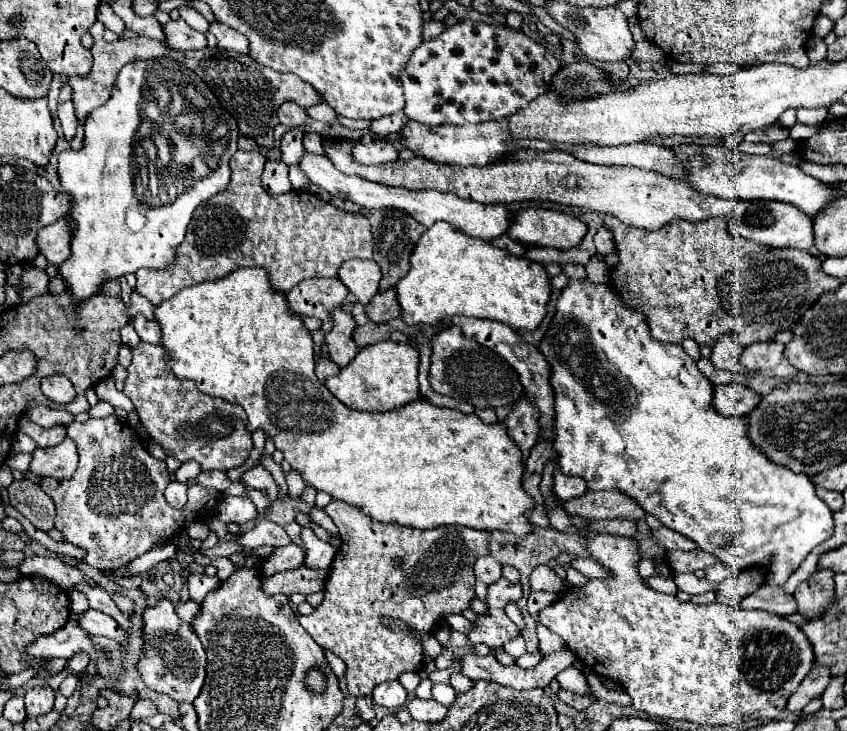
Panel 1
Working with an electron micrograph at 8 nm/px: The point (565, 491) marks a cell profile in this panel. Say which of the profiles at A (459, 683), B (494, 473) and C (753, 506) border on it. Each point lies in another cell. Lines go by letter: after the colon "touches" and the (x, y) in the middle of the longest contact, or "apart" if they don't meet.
A: apart
B: apart
C: touches (574, 475)

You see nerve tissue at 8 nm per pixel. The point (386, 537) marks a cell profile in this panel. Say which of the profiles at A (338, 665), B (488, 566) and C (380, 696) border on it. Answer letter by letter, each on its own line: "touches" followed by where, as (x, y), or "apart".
A: touches (338, 657)
B: touches (474, 564)
C: touches (381, 683)

